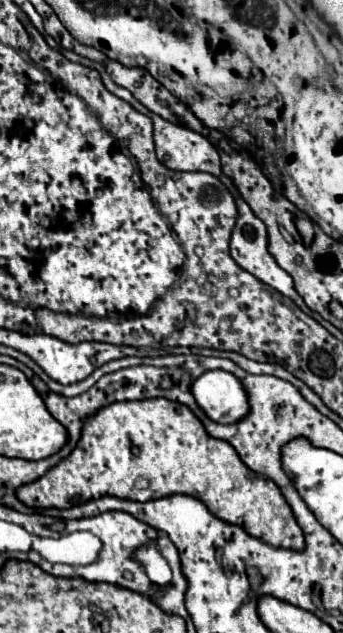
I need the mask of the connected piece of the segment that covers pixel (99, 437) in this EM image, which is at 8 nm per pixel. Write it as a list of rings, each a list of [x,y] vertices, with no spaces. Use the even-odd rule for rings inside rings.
[[[166,397],[102,407],[84,421],[78,447],[44,477],[22,485],[18,499],[28,507],[70,509],[104,495],[150,501],[174,493],[200,499],[216,517],[240,525],[248,535],[272,547],[292,551],[306,547],[304,531],[278,485],[248,469],[230,443],[210,437],[186,405]]]

